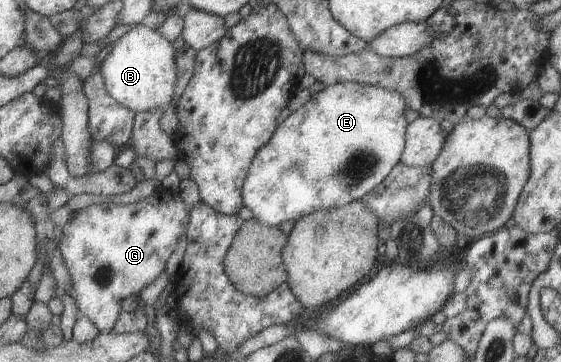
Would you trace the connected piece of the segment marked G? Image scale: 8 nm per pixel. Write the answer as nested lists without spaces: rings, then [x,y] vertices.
[[[165,189],[162,192],[153,192],[151,195],[133,203],[121,205],[119,203],[102,203],[91,204],[86,208],[77,210],[69,216],[66,223],[63,225],[61,231],[61,238],[57,250],[63,260],[63,264],[67,269],[67,272],[71,278],[72,297],[77,308],[79,315],[83,315],[87,320],[93,322],[93,326],[97,328],[98,332],[111,332],[111,326],[115,324],[118,314],[120,313],[120,302],[123,298],[127,298],[129,295],[139,295],[139,292],[145,286],[149,286],[162,272],[165,270],[165,262],[171,255],[178,240],[182,235],[185,235],[187,223],[188,223],[188,210],[185,209],[185,205],[181,198],[179,198],[177,190]]]

